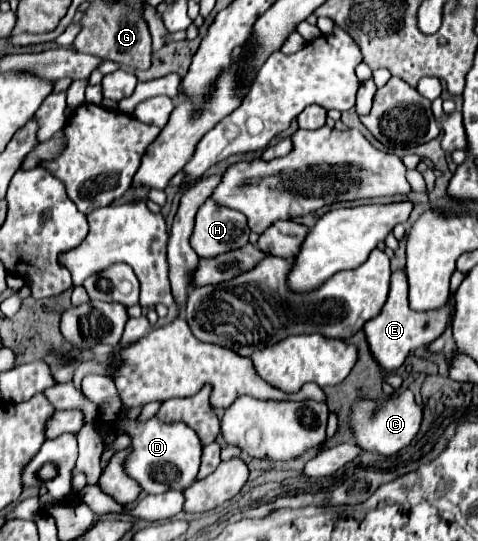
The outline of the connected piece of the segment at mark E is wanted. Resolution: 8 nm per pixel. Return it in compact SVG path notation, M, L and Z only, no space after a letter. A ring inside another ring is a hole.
M395 271L391 275L391 291L389 291L389 297L387 297L381 313L375 319L369 319L363 327L363 331L365 331L373 359L379 363L379 367L385 373L393 373L395 369L399 369L403 365L403 361L407 359L407 355L411 351L415 351L417 347L425 347L433 339L437 339L443 333L443 329L447 327L447 319L449 319L449 305L445 305L439 311L427 311L427 313L413 311L407 303L405 273Z

